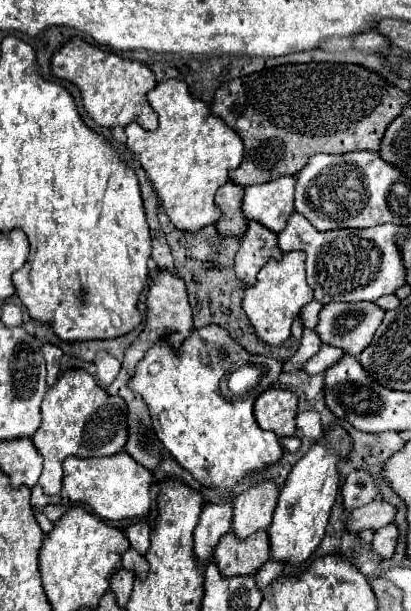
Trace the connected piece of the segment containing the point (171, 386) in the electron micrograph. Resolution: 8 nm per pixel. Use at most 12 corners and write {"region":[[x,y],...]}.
{"region":[[222,327],[156,343],[132,389],[156,435],[204,487],[230,493],[282,459],[220,379],[250,355]]}

